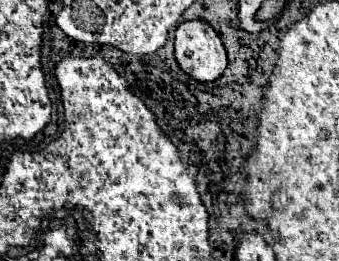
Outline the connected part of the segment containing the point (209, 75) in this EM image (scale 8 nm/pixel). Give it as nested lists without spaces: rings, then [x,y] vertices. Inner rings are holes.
[[[187,21],[177,27],[175,59],[189,77],[201,83],[217,81],[227,67],[225,47],[205,21]],[[185,51],[191,51],[191,57]]]

